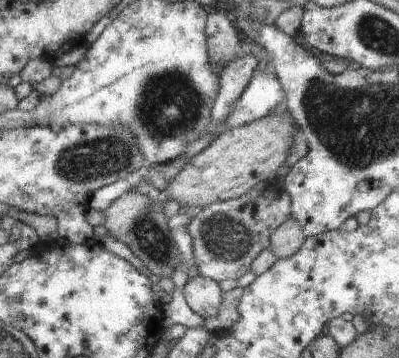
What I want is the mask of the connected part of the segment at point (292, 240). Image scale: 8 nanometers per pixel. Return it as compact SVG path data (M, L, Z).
M289 216L283 225L274 228L271 233L271 249L279 258L291 257L305 241L303 227L297 223L295 217Z

